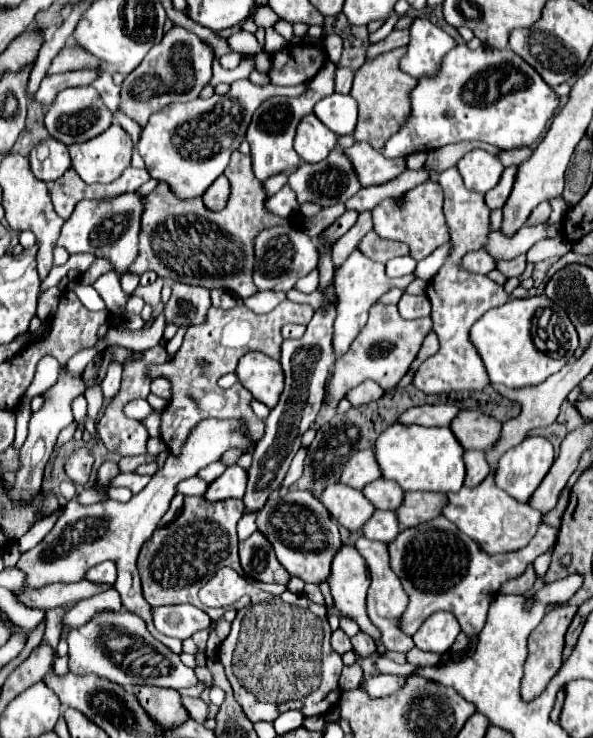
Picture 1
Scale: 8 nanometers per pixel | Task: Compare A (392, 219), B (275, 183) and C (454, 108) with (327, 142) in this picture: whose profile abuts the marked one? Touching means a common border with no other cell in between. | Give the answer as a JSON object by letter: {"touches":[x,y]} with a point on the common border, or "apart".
{"A":"apart","B":"apart","C":"apart"}

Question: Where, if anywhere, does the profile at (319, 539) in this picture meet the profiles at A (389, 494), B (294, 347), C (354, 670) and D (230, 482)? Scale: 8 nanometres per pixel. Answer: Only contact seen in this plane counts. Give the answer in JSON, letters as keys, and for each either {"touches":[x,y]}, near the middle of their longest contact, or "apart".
{"A":"apart","B":{"touches":[268,498]},"C":"apart","D":"apart"}

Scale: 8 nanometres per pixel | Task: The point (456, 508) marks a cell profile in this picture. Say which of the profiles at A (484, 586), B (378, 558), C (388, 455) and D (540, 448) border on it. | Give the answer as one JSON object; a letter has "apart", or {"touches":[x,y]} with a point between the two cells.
{"A":{"touches":[480,546]},"B":"apart","C":{"touches":[455,491]},"D":{"touches":[507,492]}}

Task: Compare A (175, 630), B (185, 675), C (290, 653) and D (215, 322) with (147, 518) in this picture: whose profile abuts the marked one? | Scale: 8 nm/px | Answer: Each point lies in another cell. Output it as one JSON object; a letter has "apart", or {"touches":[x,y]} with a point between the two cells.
{"A":{"touches":[158,630]},"B":{"touches":[150,630]},"C":"apart","D":{"touches":[214,418]}}

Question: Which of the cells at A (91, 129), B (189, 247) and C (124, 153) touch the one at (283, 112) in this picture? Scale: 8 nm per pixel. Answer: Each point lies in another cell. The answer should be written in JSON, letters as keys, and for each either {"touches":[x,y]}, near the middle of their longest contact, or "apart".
{"A":"apart","B":{"touches":[253,170]},"C":"apart"}

